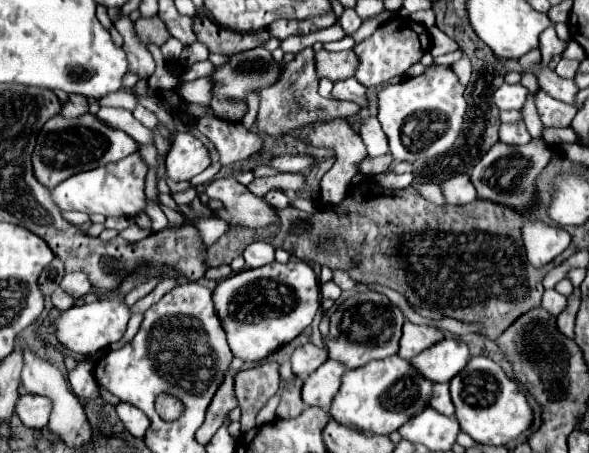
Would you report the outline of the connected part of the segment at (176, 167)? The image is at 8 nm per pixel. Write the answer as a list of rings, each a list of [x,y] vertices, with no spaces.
[[[177,133],[167,155],[167,177],[173,181],[189,181],[211,165],[209,149],[191,133]]]

